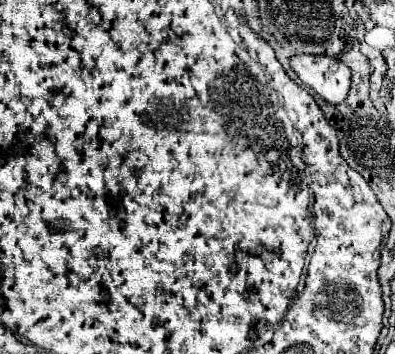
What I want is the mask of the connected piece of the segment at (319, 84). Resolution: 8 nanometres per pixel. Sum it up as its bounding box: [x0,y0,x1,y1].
[290,54,350,104]

